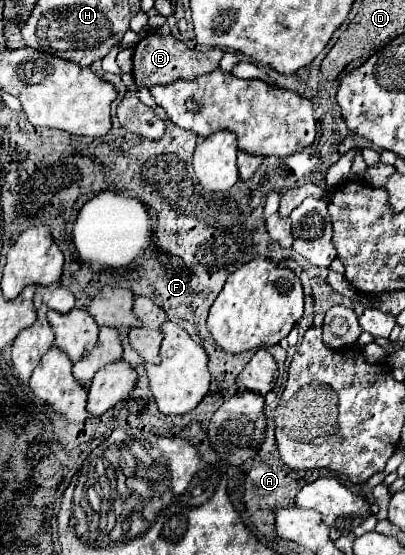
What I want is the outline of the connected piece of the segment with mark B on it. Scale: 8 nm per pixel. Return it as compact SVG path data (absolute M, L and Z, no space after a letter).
M153 31L147 37L143 37L133 49L133 77L139 87L165 85L165 83L173 83L177 79L195 79L197 75L209 73L215 67L219 67L221 57L223 57L221 49L195 51L195 49L189 49L183 41L175 39L173 35L161 35L161 33Z

